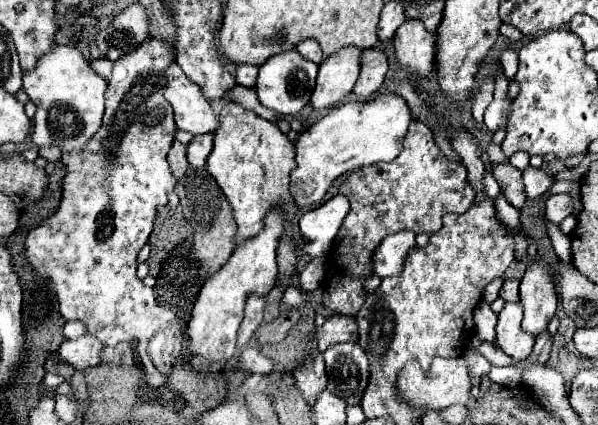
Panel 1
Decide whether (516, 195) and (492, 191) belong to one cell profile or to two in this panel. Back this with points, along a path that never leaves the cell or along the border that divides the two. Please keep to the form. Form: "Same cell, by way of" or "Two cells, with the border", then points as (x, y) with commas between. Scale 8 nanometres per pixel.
Two cells, with the border (491, 172), (492, 175), (494, 175), (494, 177), (496, 178), (496, 181), (498, 181), (498, 183), (500, 184), (503, 196)

